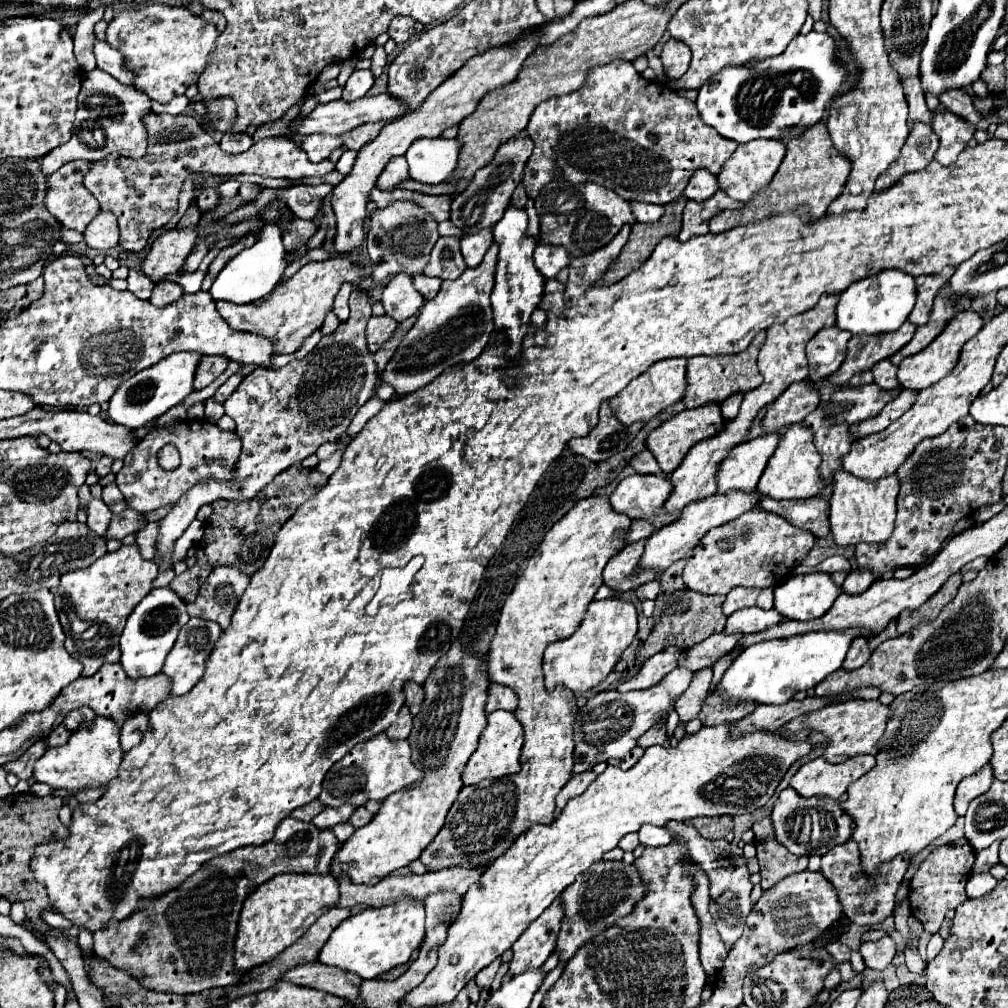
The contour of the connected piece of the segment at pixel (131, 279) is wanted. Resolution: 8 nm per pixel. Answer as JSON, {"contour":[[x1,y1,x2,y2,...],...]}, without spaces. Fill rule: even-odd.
{"contour":[[130,269,128,275,128,291,132,291,138,299,150,299,150,293,154,289,154,281,150,281,142,271]]}

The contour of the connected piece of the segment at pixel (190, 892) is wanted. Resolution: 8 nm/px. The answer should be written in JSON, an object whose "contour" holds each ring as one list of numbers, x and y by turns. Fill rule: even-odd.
{"contour":[[286,817,270,841,206,861,176,889,144,899,142,907,124,921,114,919,104,929,94,931,94,953,116,969,134,975,142,987,152,991,184,995,240,983,242,975,234,967,234,939,244,899,260,883,280,873,328,875,330,849,338,847,334,841,316,837,334,837,334,833]]}

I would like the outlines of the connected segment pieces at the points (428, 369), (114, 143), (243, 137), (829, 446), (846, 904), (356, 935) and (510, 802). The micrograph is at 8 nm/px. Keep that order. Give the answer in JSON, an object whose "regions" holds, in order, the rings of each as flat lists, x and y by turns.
{"regions":[[[496,245,488,249,478,267,464,269,464,273,454,281,442,281,438,295,422,305,418,321,404,335,386,369,380,373,382,383,392,385,396,395,402,397,414,393,416,389,428,385,448,365,468,363,482,353,484,343,488,343,490,335,494,333,494,319,490,307,490,293,494,287,494,265]],[[100,69,88,71,82,81,82,89,78,93,78,111,76,111,76,119,72,127,72,137,68,143,56,147,54,151,50,151,48,155,40,159,44,173,50,175,52,171,56,171,58,167,62,167,64,163,72,159,100,161,108,157,110,153,118,153,128,159,140,159,146,153,146,145,148,145,146,143,148,133,146,133,146,125,142,117,152,111,150,105,152,105,152,99,148,99,144,93,136,91,134,87,116,81,112,75]],[[224,133,220,139,220,149,226,153,242,153,252,145,248,133]],[[820,411,810,413,804,419,804,425,814,433,814,445,822,455,820,475,824,479,824,489,818,493,824,501,830,501,834,489,834,473,840,469,840,457,848,453,852,439,848,433,848,425,832,425,824,419]],[[848,839,842,845,836,845,830,849,830,853,826,853,822,857,822,875,834,885,836,893,838,893,838,901,844,909,844,915,858,923,858,925,876,925,880,921,884,921,888,915,892,915,894,911,894,895,896,889,900,885,900,881,904,879,904,871,908,861,904,861,904,857,898,857,896,861,884,863,880,865,880,873,876,875,876,881,872,885,868,885,868,877,864,877,864,873,860,873,860,855,856,853,856,843,852,839]],[[400,899,396,905,364,909,358,915,344,919,328,937,318,953,318,961,324,965,352,971,362,979,376,979,392,967,410,959,412,951,420,947,424,939,424,907,410,899]],[[588,497,578,501,568,515,564,515,556,525,552,525,530,557,528,567,516,581,516,587,504,601,502,613,498,617,496,635,490,641,488,653,488,675,492,683,508,685,518,695,518,707,514,711,516,719,524,727,524,747,520,755,522,769,516,775,508,775,502,779,484,779,478,785,464,785,458,799,450,807,446,815,446,823,434,841,422,851,420,861,428,867,428,871,440,871,446,867,464,867,464,869,478,869,488,867,496,861,516,839,518,835,526,833,534,823,552,823,554,821,554,797,558,791,568,783,572,777,574,765,574,721,578,715,578,705,574,693,568,689,554,689,548,693,544,689,544,675,542,675,542,653,548,643,564,639,578,629,584,619,588,603,594,599,594,593,602,585,602,569,612,555,616,555,624,547,624,529,628,529,630,517,616,513,608,497]]]}

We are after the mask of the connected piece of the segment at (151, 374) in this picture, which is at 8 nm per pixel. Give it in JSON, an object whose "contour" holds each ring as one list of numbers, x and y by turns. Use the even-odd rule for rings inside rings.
{"contour":[[174,353,172,357,166,357,164,361,138,371,134,377,126,379,120,389,110,399,108,417,112,423,128,425,130,429,140,429,148,421,164,415,170,407,178,405,186,395,192,393,192,381,196,371,196,361,200,361,200,353]]}

